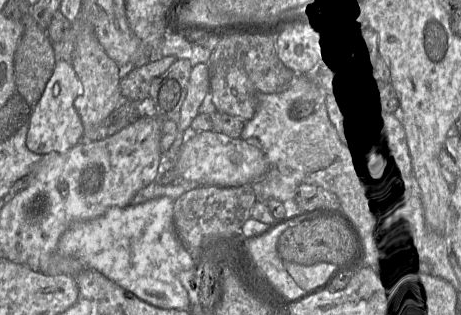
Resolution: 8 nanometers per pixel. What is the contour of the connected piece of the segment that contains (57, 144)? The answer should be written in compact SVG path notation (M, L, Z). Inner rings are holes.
M57 60L52 77L43 95L32 111L28 123L26 146L31 152L41 156L63 154L78 145L83 139L85 128L74 107L75 99L81 94L82 83L71 62Z

